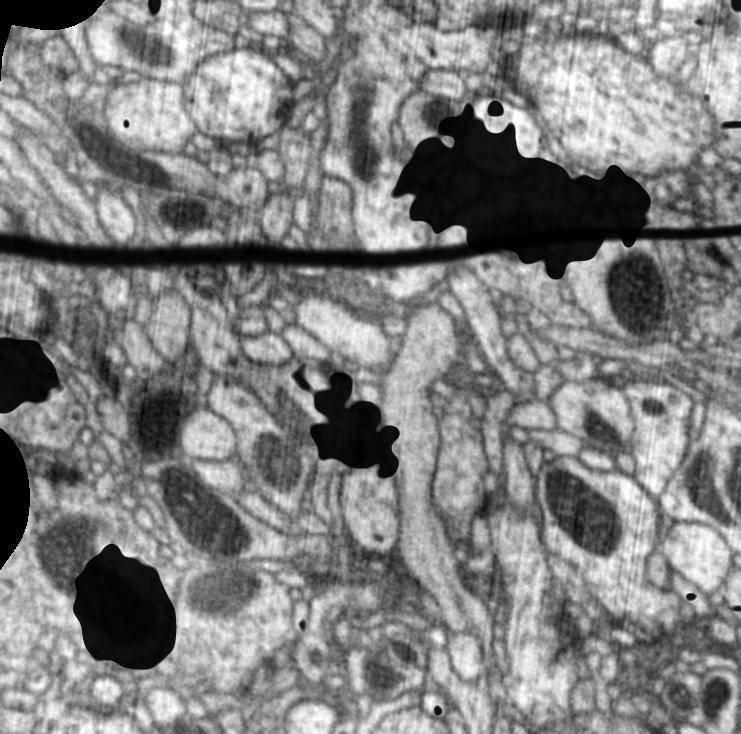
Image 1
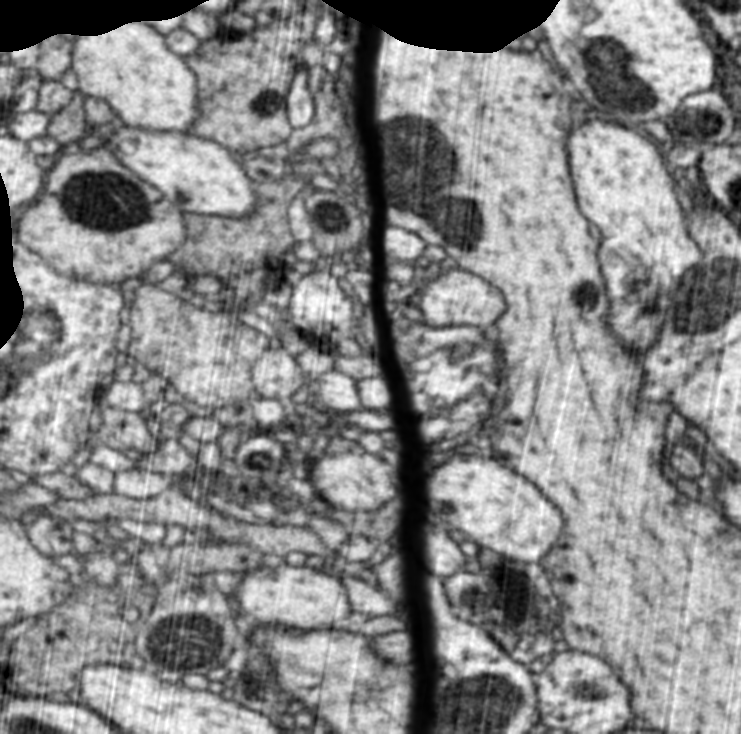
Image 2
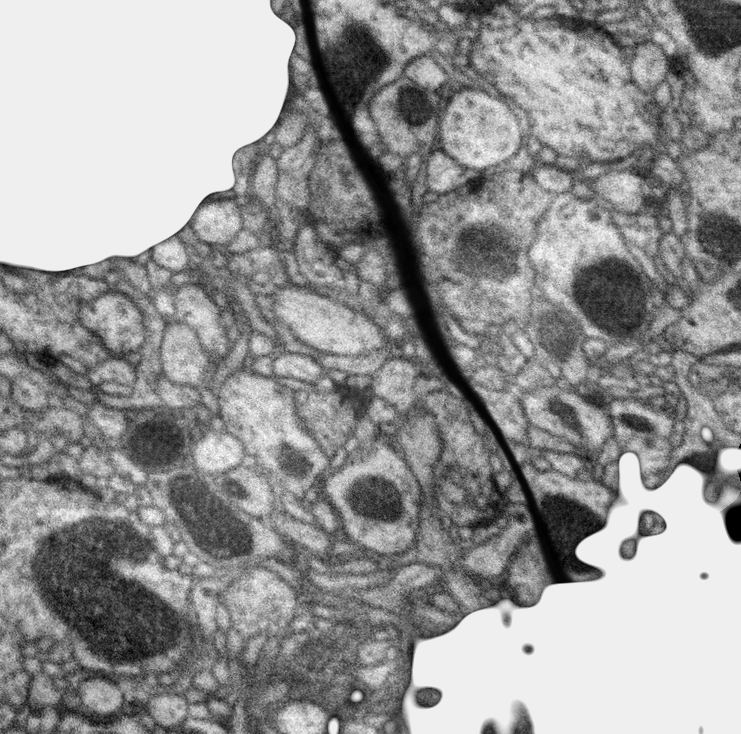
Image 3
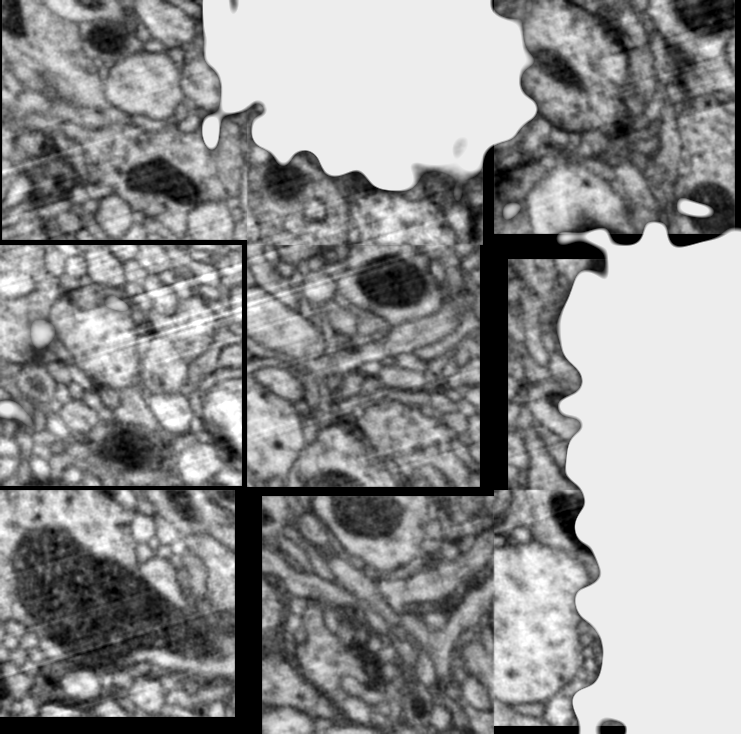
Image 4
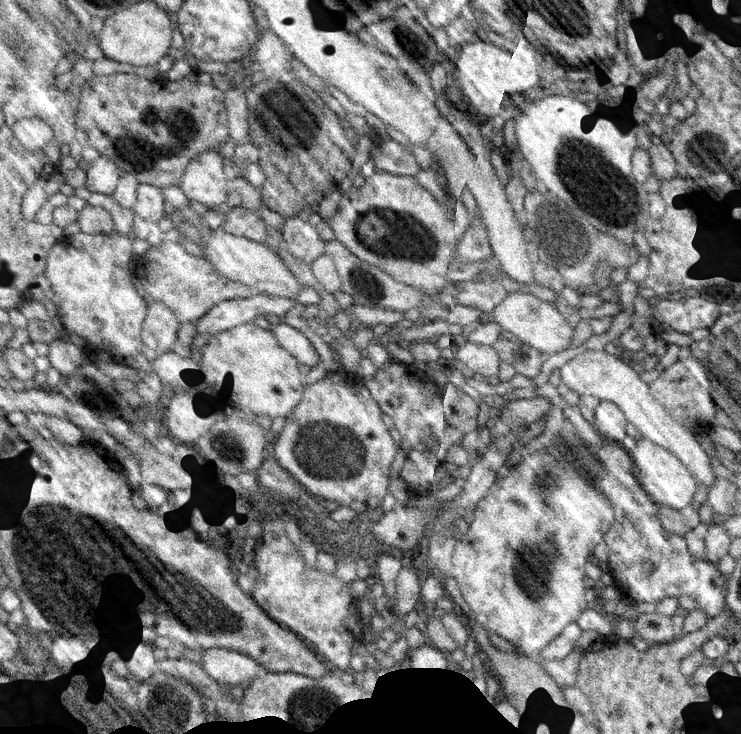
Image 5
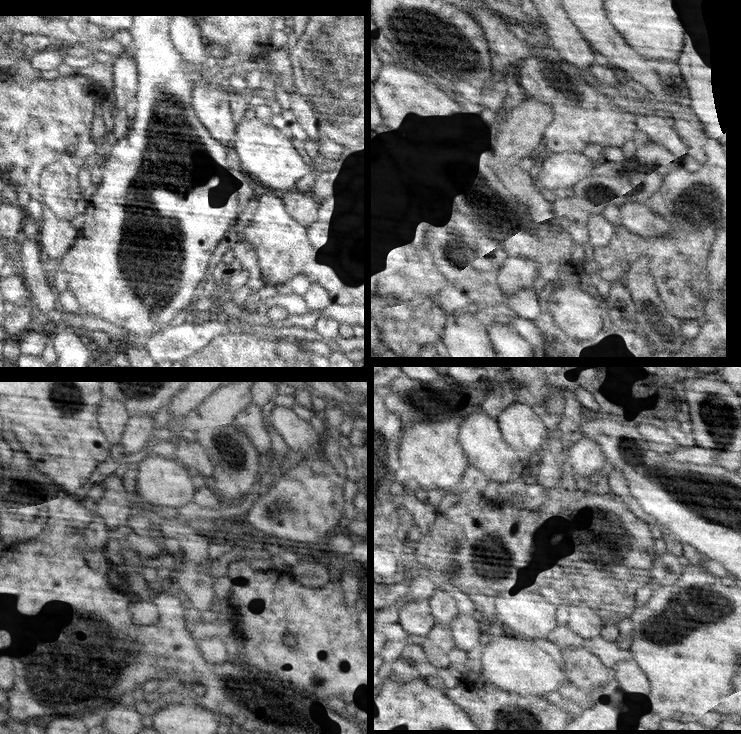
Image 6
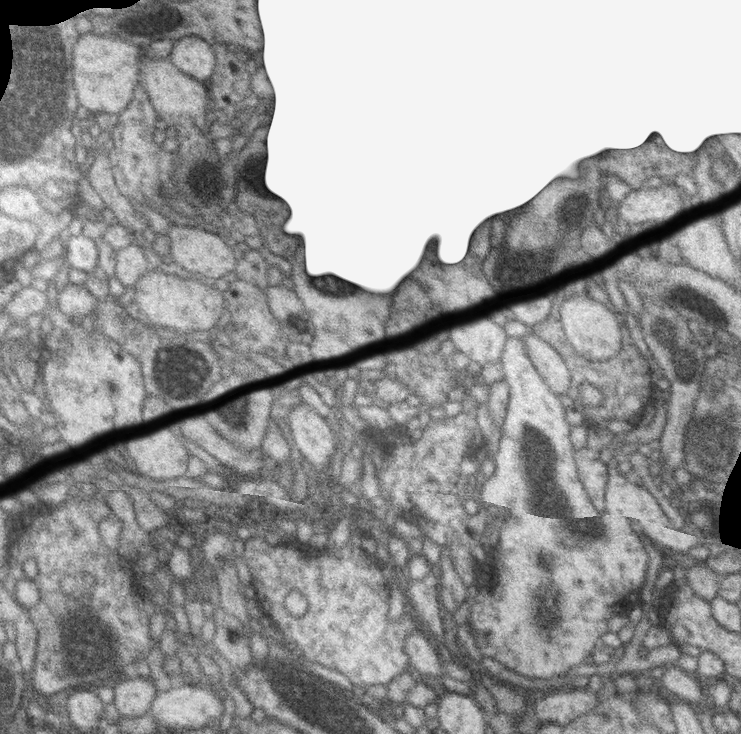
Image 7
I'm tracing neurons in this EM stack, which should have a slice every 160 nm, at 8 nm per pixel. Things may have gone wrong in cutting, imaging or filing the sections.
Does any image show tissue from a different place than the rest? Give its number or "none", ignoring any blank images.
2

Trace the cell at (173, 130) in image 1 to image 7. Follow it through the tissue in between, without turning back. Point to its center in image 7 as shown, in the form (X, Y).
(106, 69)

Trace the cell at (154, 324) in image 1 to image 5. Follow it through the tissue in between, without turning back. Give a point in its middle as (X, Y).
(163, 327)

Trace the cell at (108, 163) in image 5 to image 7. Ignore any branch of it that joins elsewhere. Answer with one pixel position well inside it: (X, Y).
(83, 254)

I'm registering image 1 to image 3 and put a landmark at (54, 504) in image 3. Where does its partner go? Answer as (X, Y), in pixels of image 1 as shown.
(47, 495)

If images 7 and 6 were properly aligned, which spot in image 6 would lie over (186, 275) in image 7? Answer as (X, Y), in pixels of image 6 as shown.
(514, 639)

